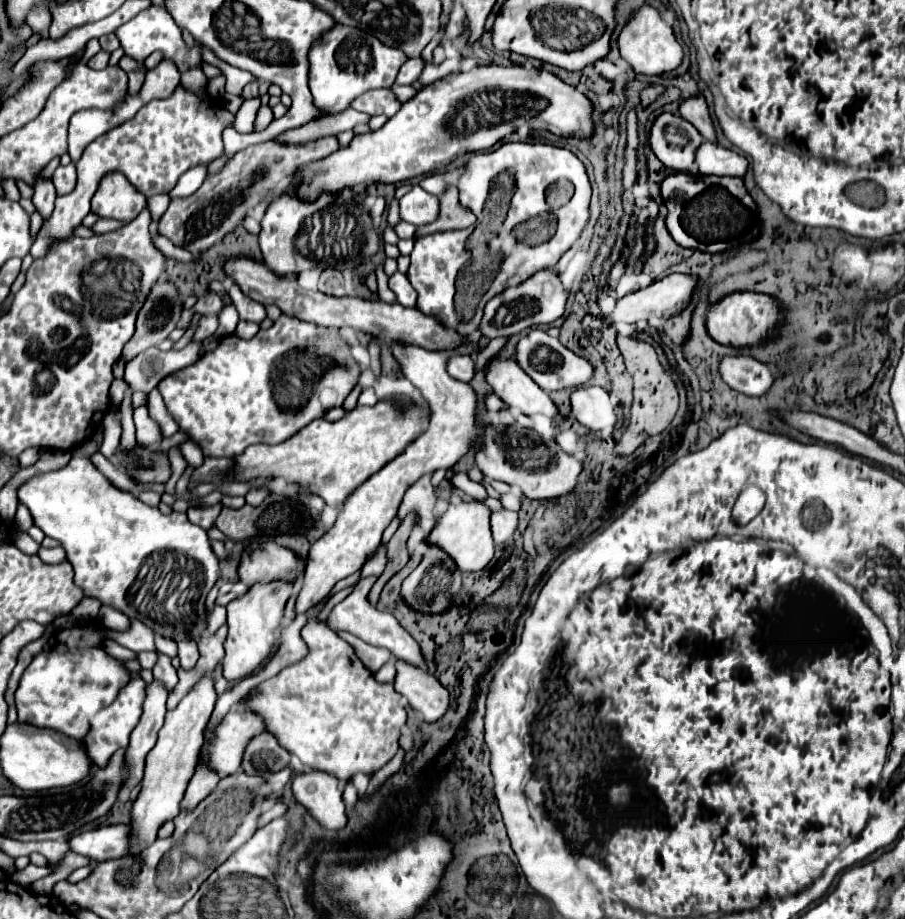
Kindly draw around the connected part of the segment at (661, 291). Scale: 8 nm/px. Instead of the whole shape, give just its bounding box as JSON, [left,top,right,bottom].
[601,274,697,324]

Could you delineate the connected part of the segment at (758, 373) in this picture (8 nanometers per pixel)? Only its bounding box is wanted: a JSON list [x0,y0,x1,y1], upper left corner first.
[719,354,773,396]

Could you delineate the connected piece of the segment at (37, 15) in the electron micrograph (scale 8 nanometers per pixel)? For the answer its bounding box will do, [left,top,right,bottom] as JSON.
[27,4,51,38]

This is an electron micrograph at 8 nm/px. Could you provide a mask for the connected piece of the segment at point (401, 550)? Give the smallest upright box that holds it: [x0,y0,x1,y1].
[367,514,417,606]

